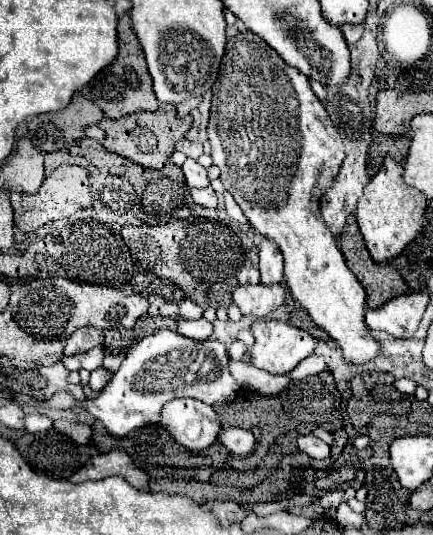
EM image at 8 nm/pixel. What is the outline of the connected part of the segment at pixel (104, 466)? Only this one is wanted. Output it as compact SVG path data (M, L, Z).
M110 450L106 454L90 458L70 480L86 482L86 480L102 480L108 476L122 476L140 490L148 486L148 474L140 470L124 450Z

